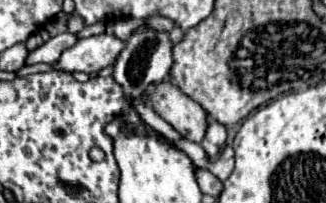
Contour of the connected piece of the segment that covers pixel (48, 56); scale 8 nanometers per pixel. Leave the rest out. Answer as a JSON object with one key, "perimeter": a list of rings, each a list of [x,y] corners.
{"perimeter":[[[61,33],[51,37],[49,41],[45,41],[43,45],[39,45],[37,49],[29,51],[27,55],[27,65],[37,65],[37,63],[55,63],[59,59],[59,55],[63,53],[63,49],[75,45],[77,37],[71,33]]]}

